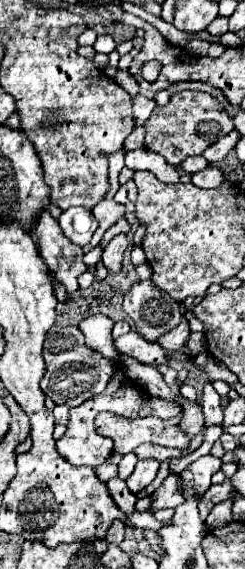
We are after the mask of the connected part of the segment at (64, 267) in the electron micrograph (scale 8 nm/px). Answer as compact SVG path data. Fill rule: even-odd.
M44 210L36 220L34 232L40 246L40 256L44 258L44 262L48 262L48 268L66 286L68 294L76 292L78 276L88 270L88 266L82 262L82 248L72 244L62 234L58 220L54 220L48 210Z

